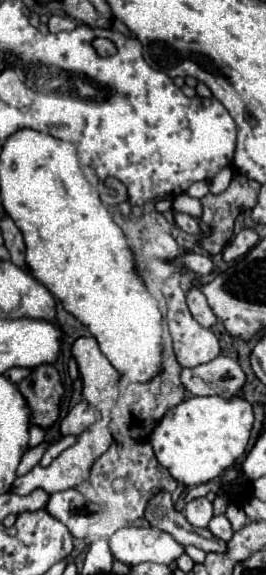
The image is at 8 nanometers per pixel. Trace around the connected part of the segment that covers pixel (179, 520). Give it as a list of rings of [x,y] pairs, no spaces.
[[[159,492],[155,498],[149,500],[145,518],[149,520],[151,526],[169,532],[179,544],[193,544],[195,548],[201,548],[203,552],[227,552],[227,544],[213,536],[209,530],[201,530],[191,526],[181,512],[173,508],[171,494],[169,492]]]

